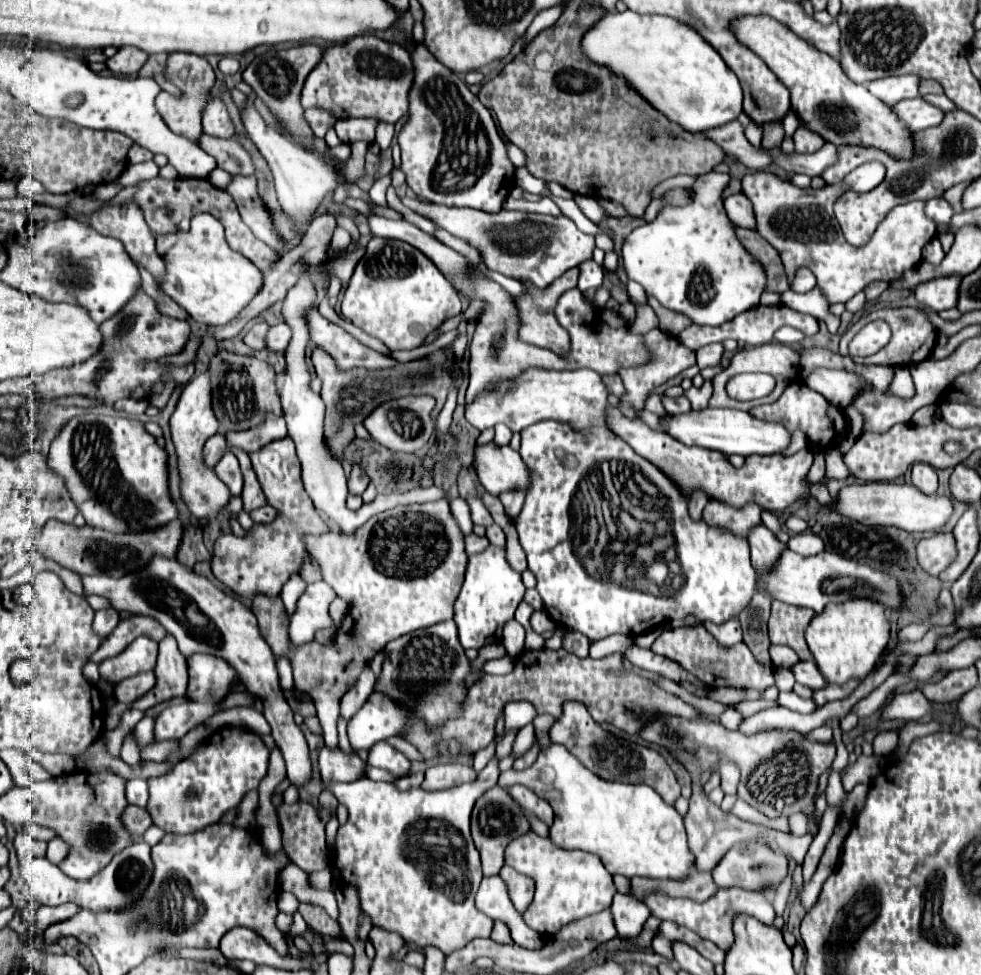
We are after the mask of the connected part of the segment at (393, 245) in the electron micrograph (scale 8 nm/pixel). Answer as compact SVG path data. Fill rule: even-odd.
M382 237L370 239L366 255L356 265L342 299L342 317L380 339L392 351L420 347L428 333L458 313L460 297L436 265L418 249L412 249L412 245L404 241L384 241Z

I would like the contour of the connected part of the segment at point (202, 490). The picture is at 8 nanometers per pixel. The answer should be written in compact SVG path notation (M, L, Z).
M204 371L196 375L180 395L180 401L176 405L176 411L170 417L170 431L172 431L172 441L178 453L178 467L180 467L180 489L186 505L198 519L212 519L218 517L224 507L228 507L230 493L228 487L216 477L208 465L204 465L204 443L208 437L212 437L218 431L218 421L212 411L212 385L210 385L210 373Z

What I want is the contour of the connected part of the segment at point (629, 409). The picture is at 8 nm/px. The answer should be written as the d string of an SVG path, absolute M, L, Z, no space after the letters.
M652 329L644 335L644 341L646 341L646 347L650 349L652 353L652 361L648 365L642 365L642 367L634 367L634 369L622 369L620 371L620 377L624 381L624 389L626 393L620 397L620 405L618 409L622 411L624 417L628 419L640 419L640 411L644 409L644 403L650 395L652 389L664 385L666 381L678 377L682 371L686 371L688 367L696 365L696 353L684 345L680 345L680 341L676 341L674 335L670 333L664 333L660 329Z

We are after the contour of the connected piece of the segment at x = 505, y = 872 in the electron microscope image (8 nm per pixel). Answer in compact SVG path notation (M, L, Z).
M504 865L502 871L500 871L500 877L506 881L508 885L508 893L510 893L510 899L514 903L514 907L522 913L530 901L532 901L532 895L534 895L534 881L522 873L518 873L516 869L512 869L510 865Z

